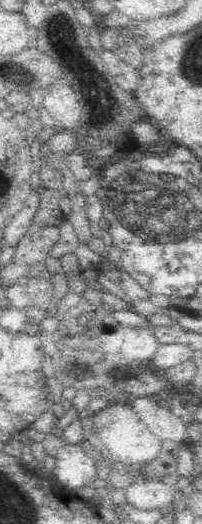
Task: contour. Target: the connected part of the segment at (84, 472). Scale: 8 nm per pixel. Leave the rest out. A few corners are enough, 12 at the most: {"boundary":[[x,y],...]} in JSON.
{"boundary":[[47,436],[55,478],[65,488],[89,486],[95,460],[81,448]]}

